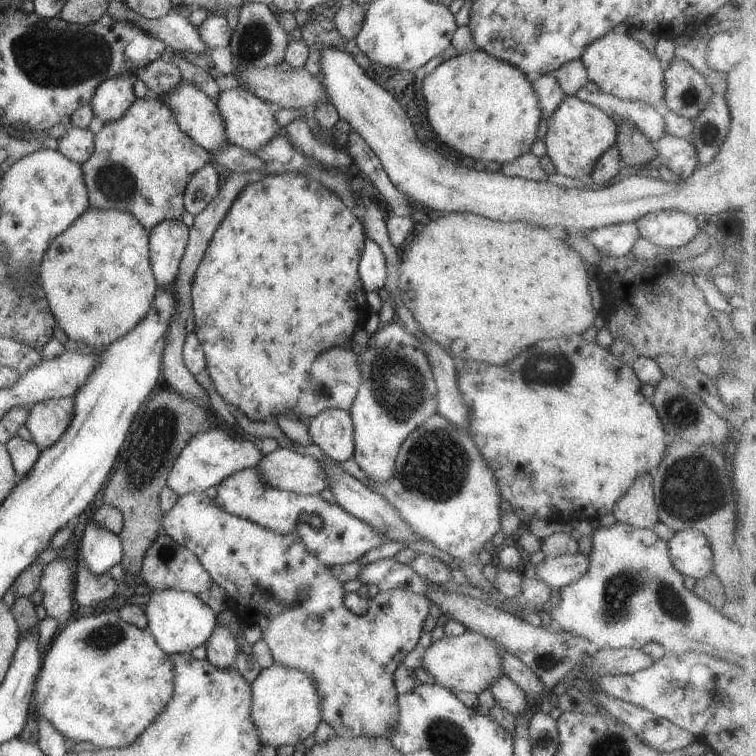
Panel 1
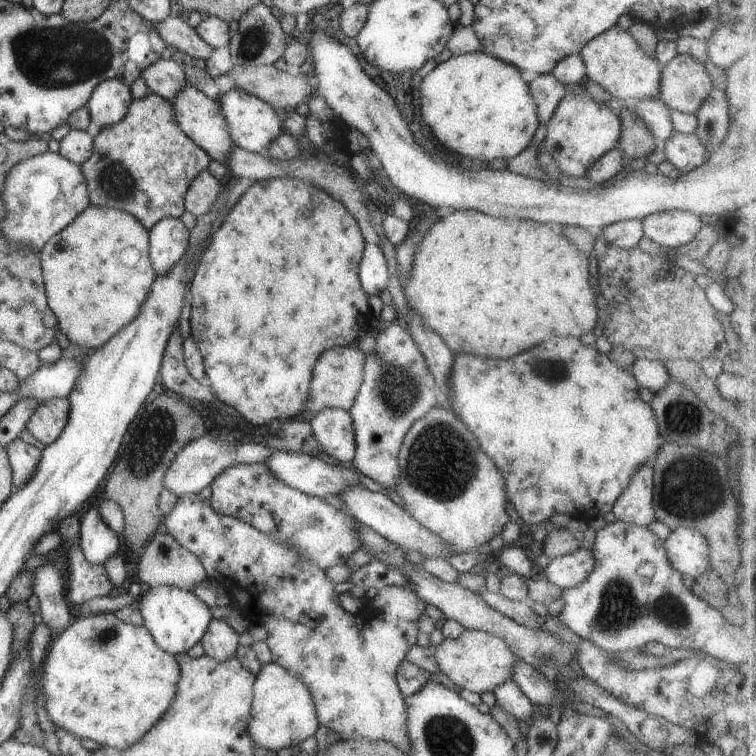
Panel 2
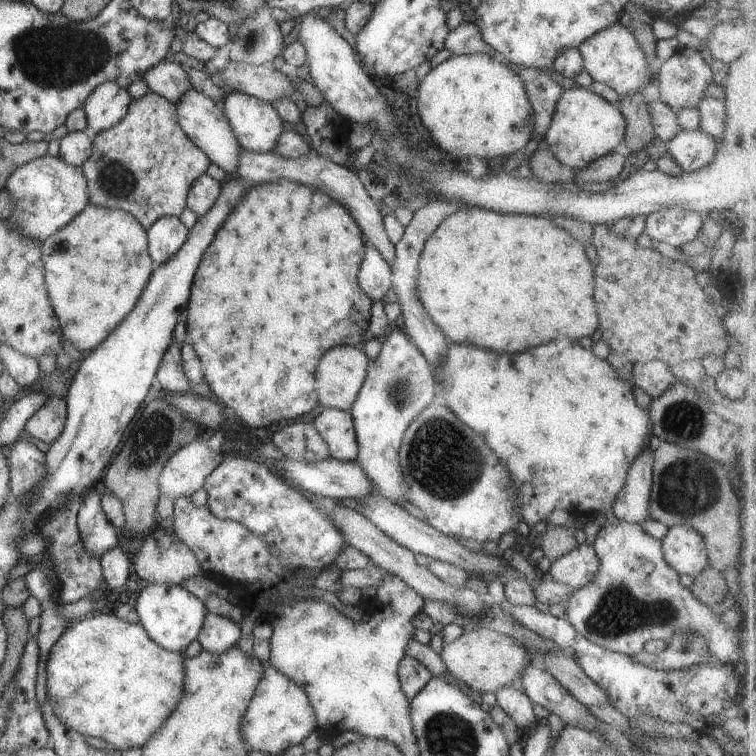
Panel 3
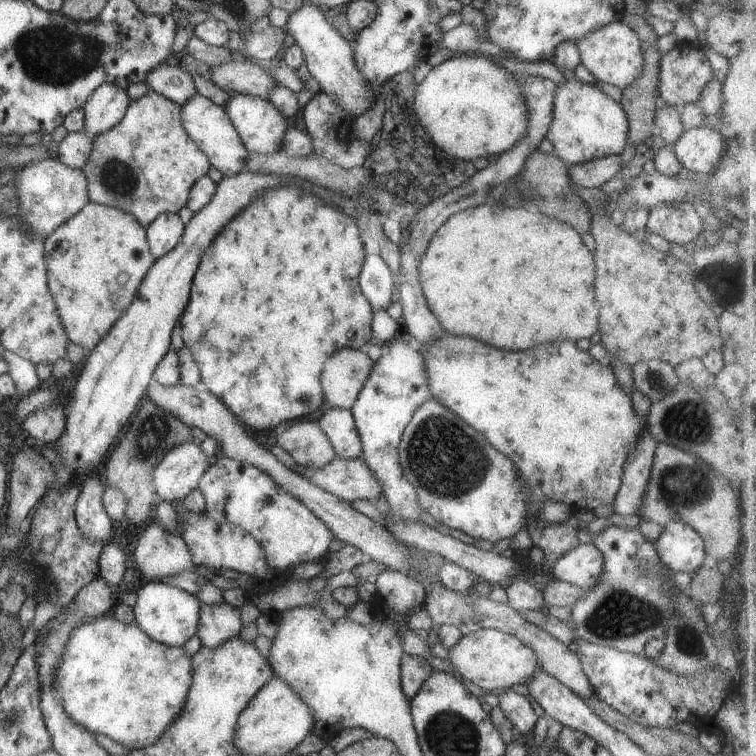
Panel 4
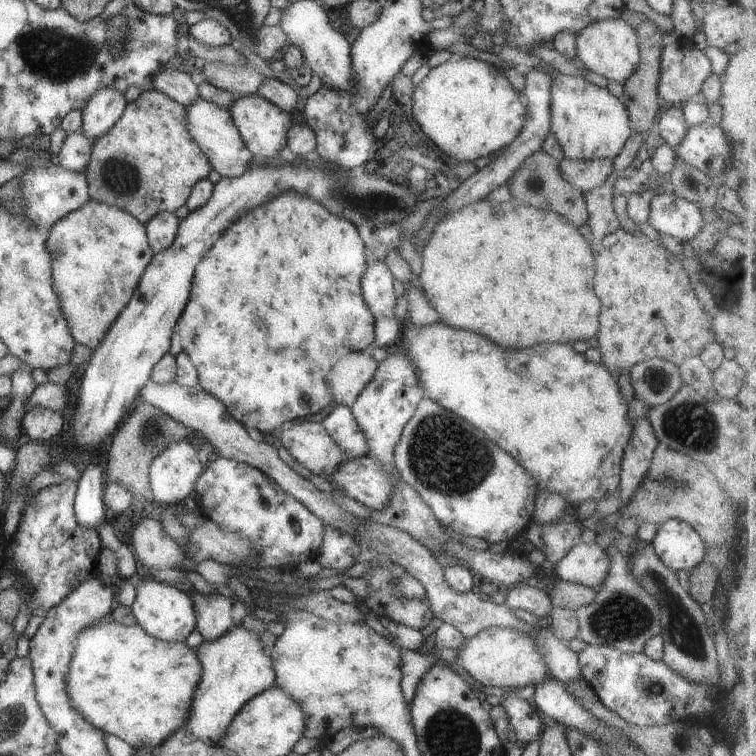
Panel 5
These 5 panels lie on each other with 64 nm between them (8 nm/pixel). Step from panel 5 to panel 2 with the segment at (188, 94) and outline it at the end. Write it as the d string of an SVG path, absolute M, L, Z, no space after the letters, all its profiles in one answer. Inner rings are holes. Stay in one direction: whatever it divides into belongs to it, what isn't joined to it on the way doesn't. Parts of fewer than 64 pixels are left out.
M160 59L144 69L141 79L148 85L149 90L165 98L174 100L176 95L188 84L182 64L172 59Z

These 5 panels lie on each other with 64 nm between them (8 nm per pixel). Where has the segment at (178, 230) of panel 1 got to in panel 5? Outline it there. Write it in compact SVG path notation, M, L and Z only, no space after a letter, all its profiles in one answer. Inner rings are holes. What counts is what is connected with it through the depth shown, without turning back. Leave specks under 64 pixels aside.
M166 211L159 212L146 222L147 239L155 254L172 246L178 234L178 226L180 226L180 219L174 213Z

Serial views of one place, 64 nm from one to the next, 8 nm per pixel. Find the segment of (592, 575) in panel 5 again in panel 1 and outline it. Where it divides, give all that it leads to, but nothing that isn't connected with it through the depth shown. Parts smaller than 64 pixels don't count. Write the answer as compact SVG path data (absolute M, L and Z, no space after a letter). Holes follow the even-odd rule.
M578 552L572 555L545 557L540 564L533 565L531 572L527 574L546 582L552 589L559 590L578 582L588 568L590 568L588 556Z

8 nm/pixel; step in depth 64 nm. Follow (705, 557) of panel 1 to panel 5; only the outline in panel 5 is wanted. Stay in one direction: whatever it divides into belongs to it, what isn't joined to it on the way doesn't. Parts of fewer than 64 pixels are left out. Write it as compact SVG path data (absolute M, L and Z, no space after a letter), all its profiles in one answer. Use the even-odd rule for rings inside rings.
M678 519L662 522L651 544L658 558L675 572L691 571L702 563L708 547L690 524Z

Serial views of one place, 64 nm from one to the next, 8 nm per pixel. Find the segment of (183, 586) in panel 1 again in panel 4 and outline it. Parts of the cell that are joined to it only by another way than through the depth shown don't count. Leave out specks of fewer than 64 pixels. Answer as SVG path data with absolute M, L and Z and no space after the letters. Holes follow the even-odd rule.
M157 522L144 526L132 554L143 581L161 581L168 576L192 571L194 560L181 536L166 532Z

